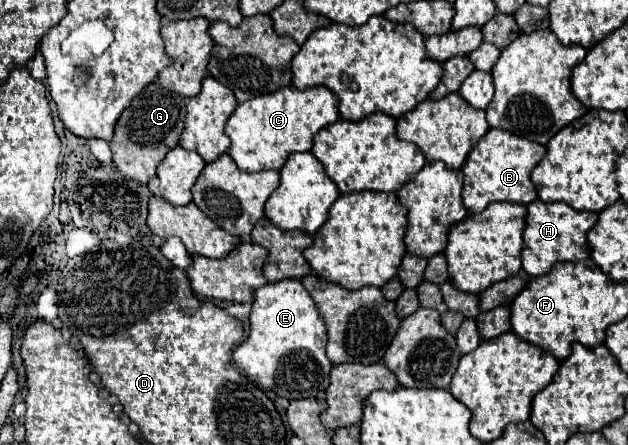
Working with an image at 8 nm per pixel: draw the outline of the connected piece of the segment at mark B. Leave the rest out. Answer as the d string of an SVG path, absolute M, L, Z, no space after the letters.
M490 128L478 144L468 154L462 174L464 174L464 190L462 202L470 214L482 212L490 202L516 202L528 204L538 198L536 186L530 180L532 168L544 158L546 148L538 142L530 142L526 138L514 136L500 128Z

